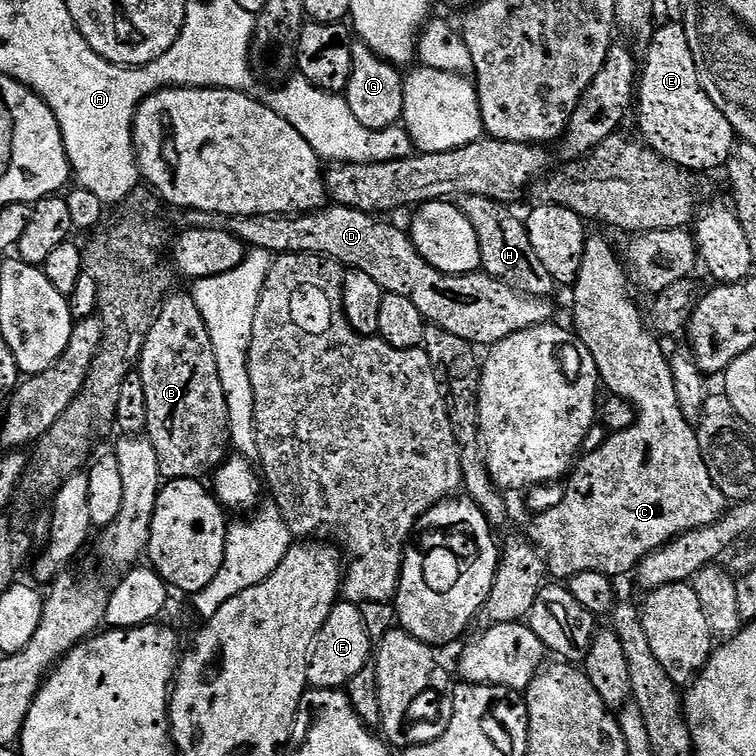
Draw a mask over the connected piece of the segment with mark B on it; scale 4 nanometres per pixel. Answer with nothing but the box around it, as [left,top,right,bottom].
[138,291,230,481]

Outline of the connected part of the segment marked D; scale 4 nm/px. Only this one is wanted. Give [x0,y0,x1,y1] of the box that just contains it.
[183,204,553,346]

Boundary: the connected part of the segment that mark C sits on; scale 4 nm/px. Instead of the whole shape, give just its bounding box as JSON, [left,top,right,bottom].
[526,235,726,582]

